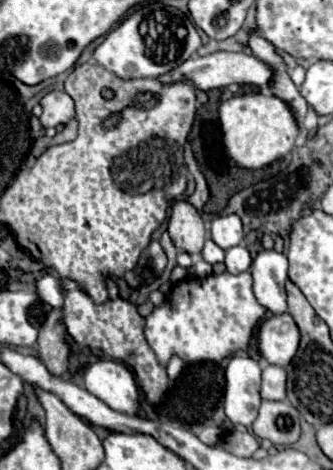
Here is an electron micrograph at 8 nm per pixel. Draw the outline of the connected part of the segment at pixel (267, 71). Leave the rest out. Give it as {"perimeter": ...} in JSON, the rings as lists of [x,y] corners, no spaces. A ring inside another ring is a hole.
{"perimeter":[[[213,53],[207,57],[195,57],[185,61],[181,67],[177,67],[177,71],[171,71],[169,75],[159,77],[163,83],[169,83],[173,79],[191,79],[193,85],[197,89],[209,91],[209,89],[219,89],[231,83],[239,83],[239,85],[255,85],[261,91],[269,91],[271,83],[273,83],[273,67],[263,63],[261,59],[247,55],[247,53]]]}

